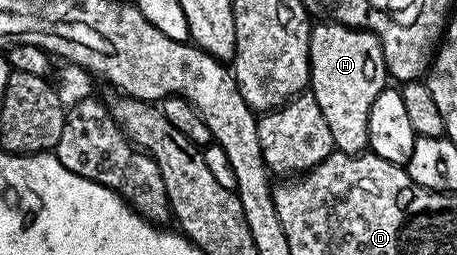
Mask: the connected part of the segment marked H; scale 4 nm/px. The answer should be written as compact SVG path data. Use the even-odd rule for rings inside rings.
M317 22L310 27L309 88L315 102L319 102L319 110L323 110L336 151L360 156L368 149L367 122L371 118L371 106L386 87L385 59L374 32L332 22Z

